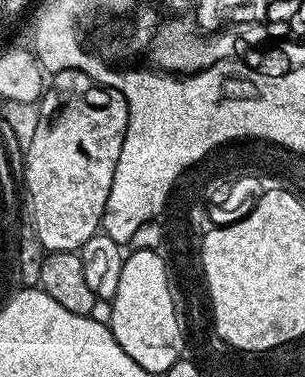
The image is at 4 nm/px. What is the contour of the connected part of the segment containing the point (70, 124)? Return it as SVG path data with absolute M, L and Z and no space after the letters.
M81 69L62 70L60 73L51 74L50 84L45 88L39 102L40 118L38 127L35 128L34 139L31 140L30 149L24 155L22 166L22 189L28 192L28 209L32 212L30 225L36 232L40 241L40 248L48 253L74 253L86 243L101 228L104 219L106 199L110 199L110 187L114 183L114 167L118 167L118 155L122 155L122 139L126 139L126 127L128 126L128 104L120 92L99 85L90 75L86 75Z

